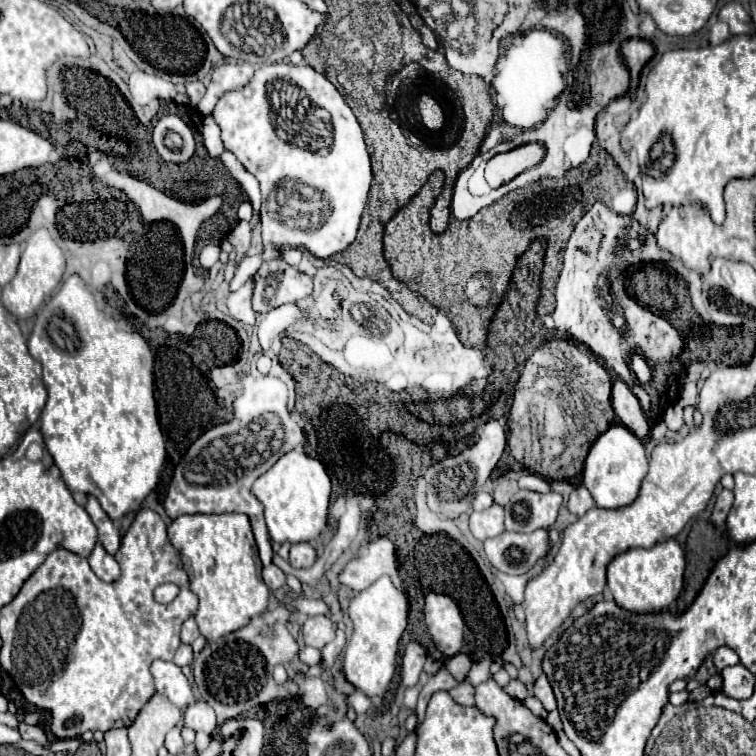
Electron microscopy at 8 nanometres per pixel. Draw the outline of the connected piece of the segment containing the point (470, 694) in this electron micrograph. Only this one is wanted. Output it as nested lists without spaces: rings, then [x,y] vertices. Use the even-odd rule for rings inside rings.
[[[459,683],[457,687],[449,689],[449,695],[455,703],[459,705],[473,705],[473,697],[475,697],[475,687],[471,683]]]

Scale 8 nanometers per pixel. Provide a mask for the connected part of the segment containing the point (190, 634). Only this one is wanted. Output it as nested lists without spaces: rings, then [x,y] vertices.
[[[187,619],[183,623],[183,629],[181,629],[181,643],[193,643],[197,637],[199,637],[197,623],[193,619]]]

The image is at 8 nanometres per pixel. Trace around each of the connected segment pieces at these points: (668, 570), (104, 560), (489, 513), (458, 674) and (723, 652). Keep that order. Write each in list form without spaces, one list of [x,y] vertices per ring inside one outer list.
[[[675,539],[657,543],[651,549],[629,549],[617,555],[607,567],[607,587],[613,601],[631,613],[663,613],[675,605],[683,589],[685,555]]]
[[[101,543],[95,545],[93,553],[89,555],[89,565],[95,571],[95,575],[103,581],[115,581],[119,577],[119,563],[113,555],[109,555]]]
[[[493,505],[485,511],[475,511],[469,519],[469,527],[471,527],[471,533],[479,541],[497,537],[499,533],[505,531],[505,527],[503,527],[503,507]]]
[[[457,653],[457,655],[453,655],[451,659],[445,661],[445,667],[457,681],[465,681],[467,673],[471,669],[471,659],[465,653]]]
[[[719,647],[713,653],[713,663],[721,671],[726,666],[737,665],[739,663],[739,655],[731,647]]]

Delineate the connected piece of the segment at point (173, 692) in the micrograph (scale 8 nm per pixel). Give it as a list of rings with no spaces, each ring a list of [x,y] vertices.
[[[157,659],[151,663],[151,675],[155,681],[157,693],[167,697],[179,709],[185,709],[195,701],[187,677],[183,675],[181,667],[177,667],[175,663]]]

